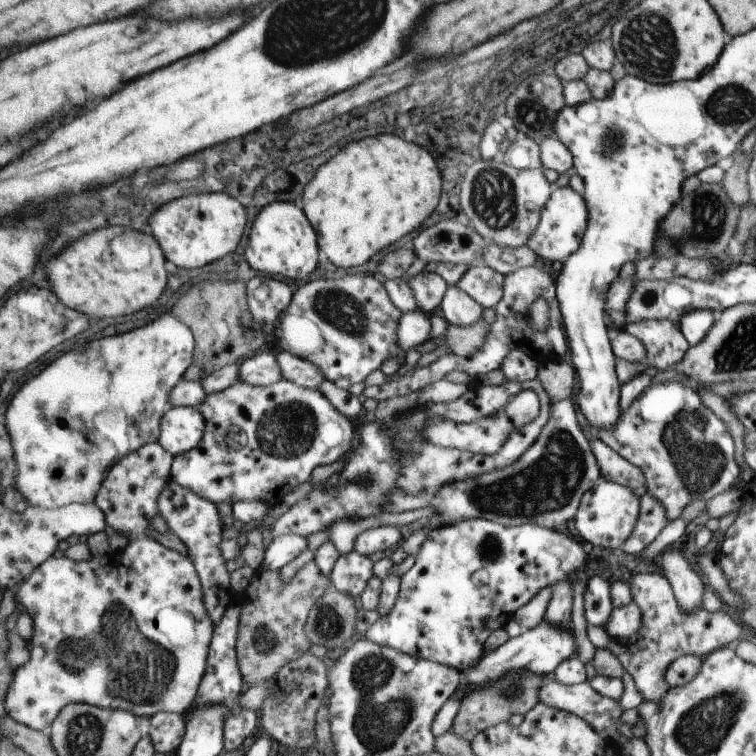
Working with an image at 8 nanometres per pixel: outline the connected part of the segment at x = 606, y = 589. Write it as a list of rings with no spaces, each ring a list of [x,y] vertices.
[[[597,575],[585,580],[583,612],[586,622],[603,627],[612,612],[611,583]]]

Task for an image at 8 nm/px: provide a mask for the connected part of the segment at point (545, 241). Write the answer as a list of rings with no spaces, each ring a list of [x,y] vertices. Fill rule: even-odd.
[[[569,186],[553,190],[547,204],[540,210],[540,222],[525,246],[540,256],[542,260],[562,263],[572,252],[577,250],[587,224],[587,209],[583,197],[570,189]]]

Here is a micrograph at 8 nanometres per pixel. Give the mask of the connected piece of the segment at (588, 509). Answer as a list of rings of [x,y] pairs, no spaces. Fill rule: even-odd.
[[[604,479],[584,494],[573,524],[587,544],[620,549],[635,526],[637,514],[639,514],[639,496],[630,487]]]

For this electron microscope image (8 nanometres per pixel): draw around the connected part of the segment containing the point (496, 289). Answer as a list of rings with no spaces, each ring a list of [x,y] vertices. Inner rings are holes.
[[[483,265],[469,267],[456,282],[462,290],[485,308],[494,308],[502,297],[503,274]]]

